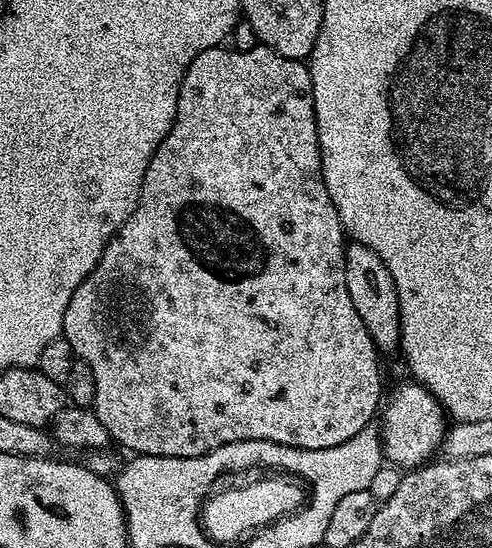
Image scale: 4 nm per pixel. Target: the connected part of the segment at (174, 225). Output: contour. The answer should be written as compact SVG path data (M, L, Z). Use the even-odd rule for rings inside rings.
M219 46L219 47L216 47L216 48L209 48L209 49L208 49L208 50L204 50L204 51L203 51L203 52L202 52L202 53L201 53L201 54L200 54L200 55L199 55L199 56L198 56L198 57L197 57L197 58L195 58L195 60L194 60L194 61L193 61L193 62L192 62L192 66L188 66L188 70L187 70L187 71L186 71L186 73L185 73L185 74L184 74L184 78L183 78L183 79L182 79L182 83L181 83L181 84L179 84L179 86L178 86L178 109L177 109L177 110L176 110L176 118L175 118L175 119L174 119L174 125L173 125L173 126L171 126L171 128L170 128L170 129L169 129L169 130L168 130L168 134L167 134L167 135L166 135L166 137L165 137L165 138L163 138L163 140L162 140L162 141L160 141L160 143L158 143L158 149L157 149L157 150L156 150L156 151L155 151L155 152L154 152L154 153L153 153L153 154L152 154L152 158L151 158L151 159L150 159L150 161L149 161L149 162L148 162L148 166L147 166L147 167L146 167L146 173L145 173L145 174L144 174L144 178L143 178L143 179L142 179L142 192L141 192L141 194L139 194L139 196L138 196L138 205L137 205L137 206L136 206L136 210L132 210L132 214L131 214L131 215L130 215L130 217L129 217L129 218L128 218L128 219L126 219L126 221L125 221L125 222L124 222L124 226L120 226L120 227L119 227L119 228L118 228L118 233L117 233L117 234L116 234L116 235L115 235L115 236L113 236L113 238L112 238L112 239L110 239L110 241L108 241L108 242L107 242L107 244L106 244L106 249L105 249L105 250L104 250L104 254L103 254L103 255L102 255L102 257L101 257L101 258L100 258L100 262L96 262L96 266L95 266L95 267L94 267L94 269L93 269L93 270L91 270L91 272L90 272L90 273L89 273L89 274L88 274L88 278L84 278L84 282L80 282L80 286L76 286L76 294L72 294L72 302L68 302L68 310L64 310L64 322L63 322L63 323L62 323L62 336L63 336L63 337L64 337L64 339L65 339L65 340L67 340L67 341L68 341L68 343L70 343L70 345L71 345L71 346L72 346L72 350L73 350L73 351L74 351L74 355L75 355L75 357L77 357L77 359L79 359L79 360L83 360L83 361L84 361L84 362L85 362L85 364L87 364L87 365L88 365L88 366L92 366L92 374L93 374L93 375L94 375L94 377L95 377L95 378L96 378L96 398L95 398L95 399L94 399L94 402L93 402L93 405L92 405L92 410L93 410L93 412L94 412L94 413L95 413L95 414L96 414L96 418L100 418L100 422L104 422L104 430L108 430L108 434L109 434L109 435L110 435L110 438L111 438L111 441L113 441L113 443L114 443L114 444L115 444L115 445L116 445L116 444L117 444L117 443L118 443L118 444L123 444L123 446L124 446L124 447L126 447L126 448L127 448L127 450L128 450L128 451L130 451L130 454L137 454L137 455L139 455L139 456L175 456L175 457L176 457L176 458L192 458L192 457L193 457L193 456L203 456L203 455L204 455L204 454L208 454L208 453L209 453L209 452L211 452L211 451L212 451L212 450L216 450L216 449L217 449L217 448L219 448L219 447L220 447L220 446L224 446L224 445L225 445L225 444L231 444L231 443L232 443L232 442L240 442L240 441L241 441L241 440L267 440L267 441L268 441L268 442L276 442L276 443L277 443L277 444L283 444L283 445L284 445L284 446L292 446L292 447L293 447L293 448L307 448L307 449L308 449L308 450L320 450L320 449L321 449L321 448L331 448L331 447L332 447L332 446L340 446L340 442L348 442L348 438L352 438L352 437L353 437L353 436L355 436L355 435L356 435L356 434L360 434L360 430L364 430L364 429L365 429L365 428L368 428L368 427L371 427L371 424L372 424L372 421L373 421L373 420L370 420L370 419L372 419L372 418L373 418L373 416L374 416L374 419L375 419L375 417L377 417L377 416L378 416L378 415L379 415L379 412L380 412L380 405L381 405L381 404L382 404L382 403L383 403L383 400L384 400L384 392L383 392L383 396L382 396L382 372L381 372L381 370L380 370L380 369L378 369L378 356L380 356L380 352L379 352L379 349L377 349L377 348L375 348L375 347L374 347L374 339L373 339L373 338L372 338L372 337L371 337L371 336L370 336L370 335L369 335L369 334L368 334L368 330L367 330L367 329L366 329L366 327L365 327L365 326L364 326L364 322L363 322L363 321L362 321L362 319L361 319L361 318L360 318L360 314L356 314L356 306L352 306L352 298L348 298L348 282L344 282L344 254L345 254L345 253L346 253L346 246L347 246L347 243L348 243L348 240L347 240L347 237L346 237L346 236L345 236L345 235L344 235L344 229L343 229L343 226L342 226L342 223L341 223L341 222L340 222L340 218L339 218L339 217L338 217L338 211L337 211L337 210L336 210L336 206L335 206L335 205L334 205L334 203L333 203L333 202L332 202L332 198L331 198L331 197L330 197L330 195L329 195L329 194L328 194L328 190L327 190L327 189L326 189L326 183L325 183L325 182L324 182L324 178L323 178L323 177L322 177L322 155L321 155L321 154L320 154L320 150L319 150L319 149L318 149L318 127L317 127L317 126L316 126L316 118L315 118L315 117L314 117L314 95L313 95L313 94L312 94L312 78L311 78L311 77L310 77L310 70L309 70L309 67L307 67L307 65L306 65L306 64L305 64L305 63L303 63L303 61L300 61L300 60L293 60L293 59L292 59L292 58L284 58L284 57L283 57L283 56L281 56L281 55L280 55L280 54L276 54L276 53L275 53L275 52L274 52L274 51L272 51L272 49L270 49L270 48L263 48L263 47L261 47L261 46L259 46L259 47L257 47L257 48L253 48L253 49L252 49L252 50L248 50L248 51L247 51L247 52L239 52L239 51L237 51L237 50L235 50L235 49L234 49L234 48L233 48L233 47L230 47L230 46Z

